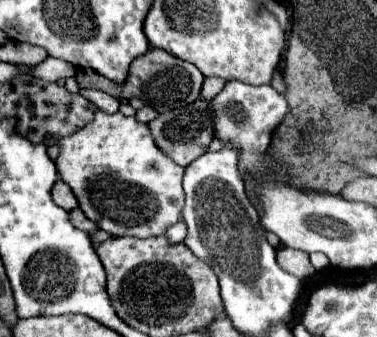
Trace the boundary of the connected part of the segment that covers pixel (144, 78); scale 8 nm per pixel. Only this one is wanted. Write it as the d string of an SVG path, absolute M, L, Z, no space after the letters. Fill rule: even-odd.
M151 48L147 54L143 54L141 58L135 58L131 62L125 84L109 82L103 76L95 74L93 70L79 70L75 78L81 88L97 88L97 90L103 90L115 98L125 98L125 100L139 98L145 106L151 106L157 112L167 112L167 110L195 102L201 94L201 86L205 80L205 76L193 64L183 62L183 60L167 54L165 50L157 50L157 48Z

